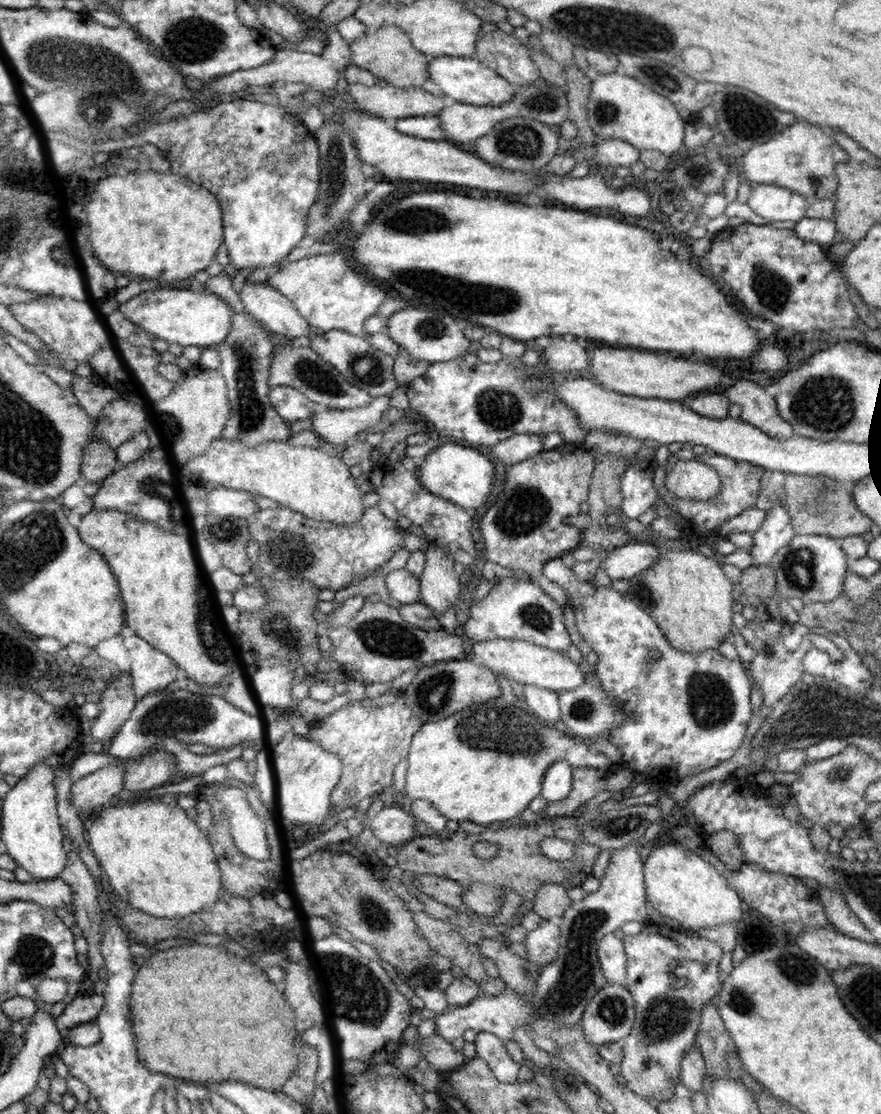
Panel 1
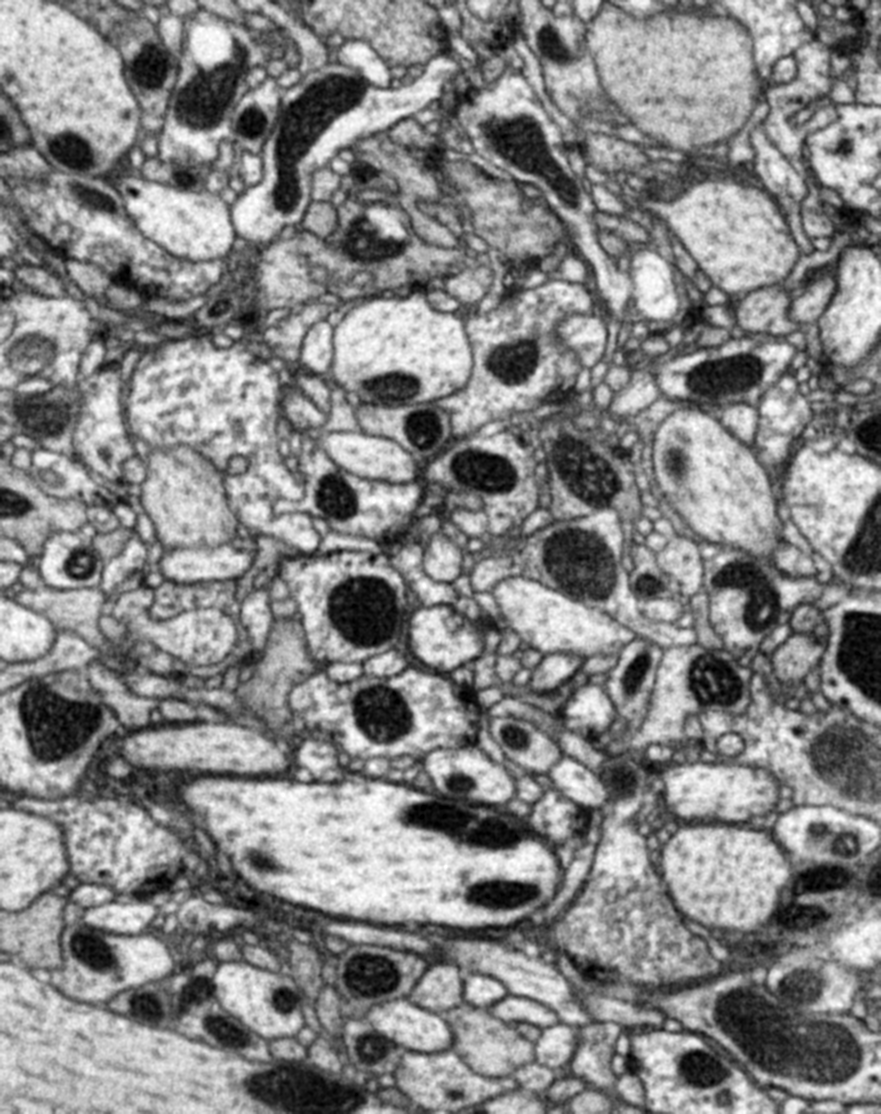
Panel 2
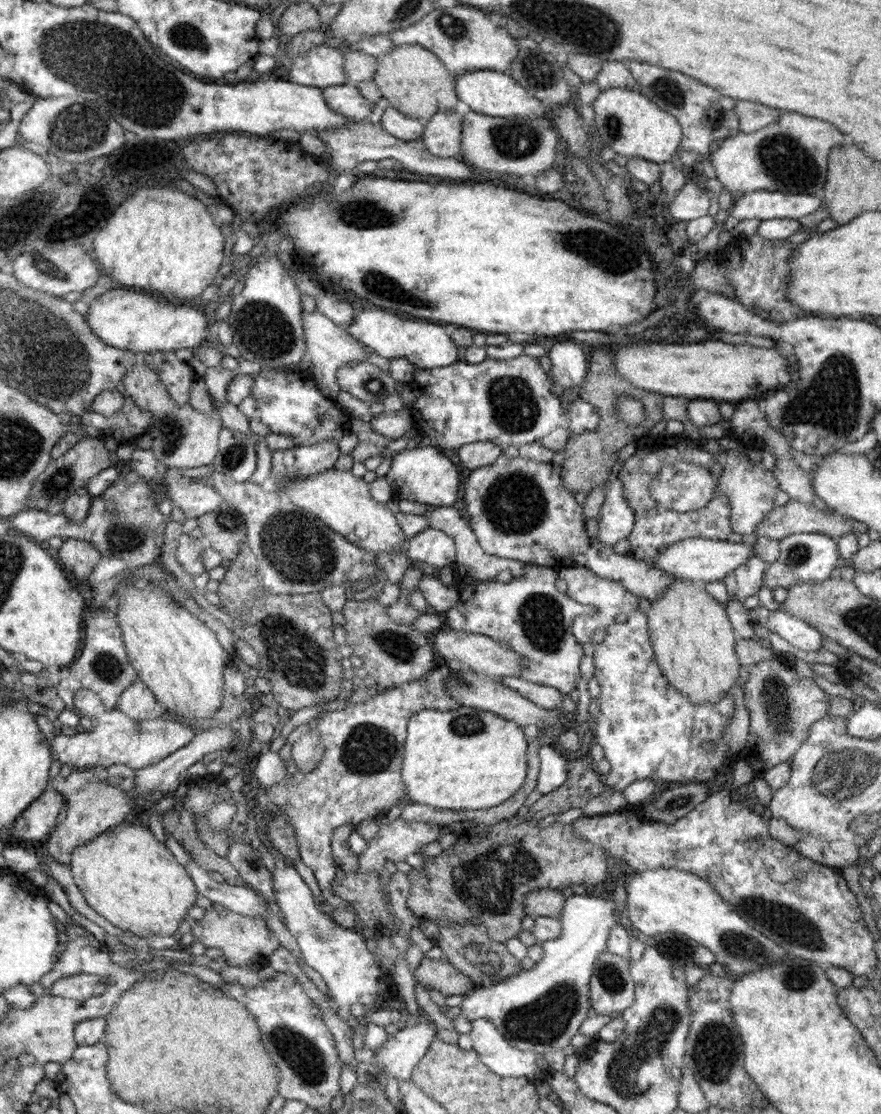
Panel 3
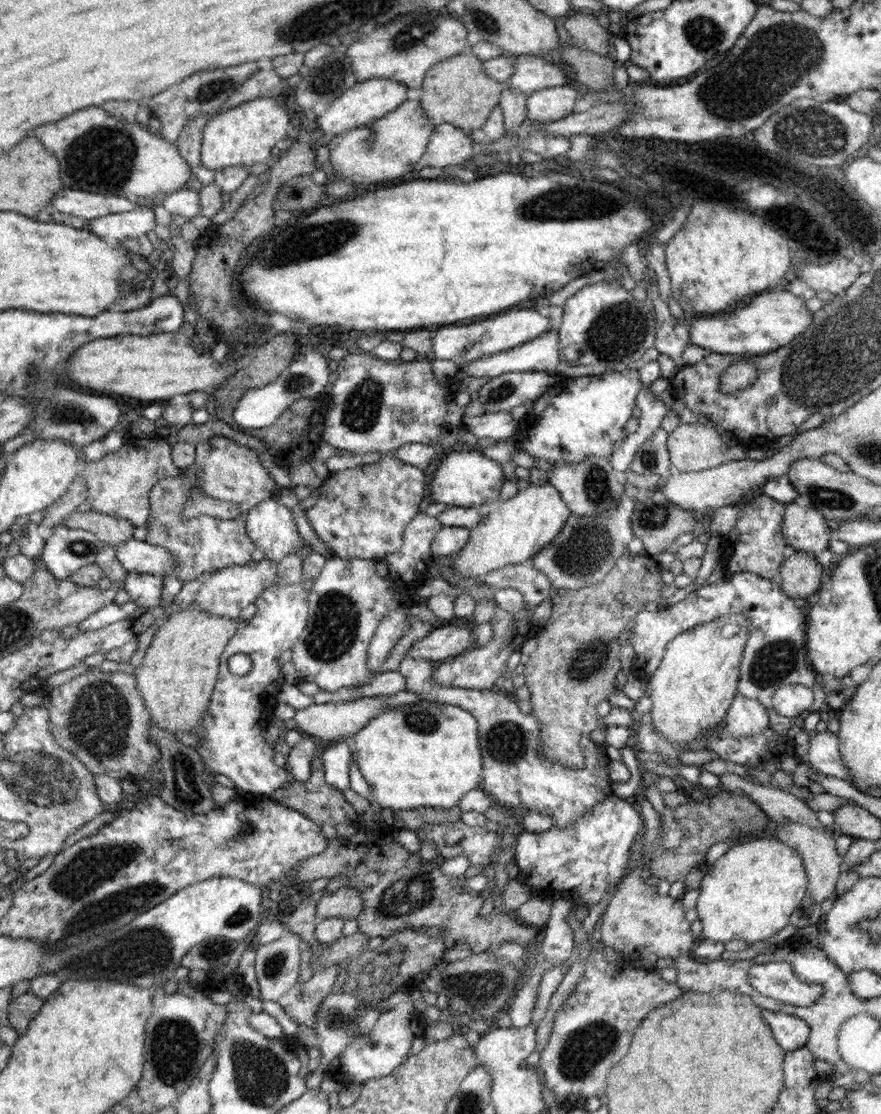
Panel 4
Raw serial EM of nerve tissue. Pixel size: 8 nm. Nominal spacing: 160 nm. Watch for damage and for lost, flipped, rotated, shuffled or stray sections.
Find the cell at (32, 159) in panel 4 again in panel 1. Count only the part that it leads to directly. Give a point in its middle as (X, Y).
(865, 196)

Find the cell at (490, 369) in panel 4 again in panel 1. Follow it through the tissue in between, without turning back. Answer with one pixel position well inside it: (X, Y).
(261, 301)

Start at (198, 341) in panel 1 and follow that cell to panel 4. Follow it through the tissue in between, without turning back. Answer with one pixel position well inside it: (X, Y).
(772, 319)

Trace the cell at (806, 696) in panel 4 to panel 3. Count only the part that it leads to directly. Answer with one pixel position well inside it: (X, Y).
(115, 739)

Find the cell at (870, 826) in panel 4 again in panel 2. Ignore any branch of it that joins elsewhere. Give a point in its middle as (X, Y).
(807, 308)

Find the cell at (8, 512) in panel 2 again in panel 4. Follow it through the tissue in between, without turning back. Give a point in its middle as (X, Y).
(46, 605)

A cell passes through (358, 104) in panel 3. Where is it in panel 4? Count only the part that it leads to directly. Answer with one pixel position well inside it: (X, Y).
(556, 103)

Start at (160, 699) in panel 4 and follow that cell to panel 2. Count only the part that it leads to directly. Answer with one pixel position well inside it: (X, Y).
(183, 494)

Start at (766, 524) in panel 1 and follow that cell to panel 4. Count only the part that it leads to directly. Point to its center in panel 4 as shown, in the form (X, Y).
(145, 590)

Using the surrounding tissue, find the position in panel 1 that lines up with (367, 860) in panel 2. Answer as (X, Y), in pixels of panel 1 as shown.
(519, 257)

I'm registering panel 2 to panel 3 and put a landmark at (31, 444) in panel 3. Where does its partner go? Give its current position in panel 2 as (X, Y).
(853, 660)

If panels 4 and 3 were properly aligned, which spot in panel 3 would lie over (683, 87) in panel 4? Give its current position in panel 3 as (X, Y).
(197, 87)

